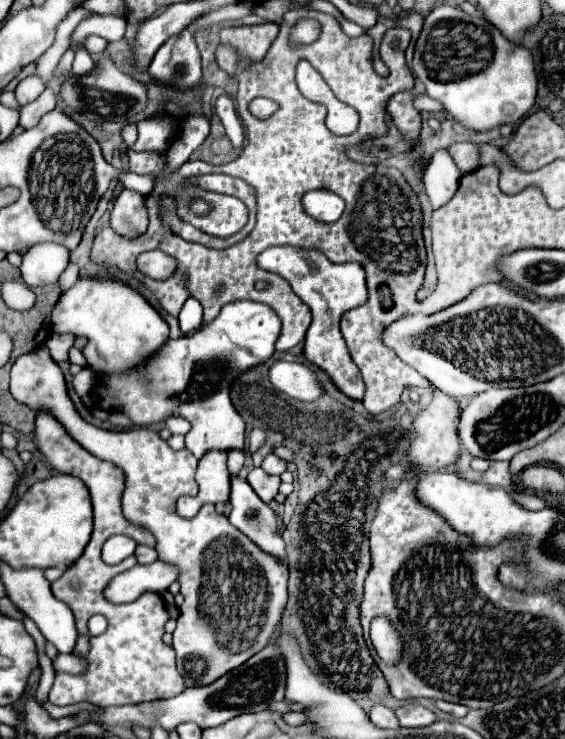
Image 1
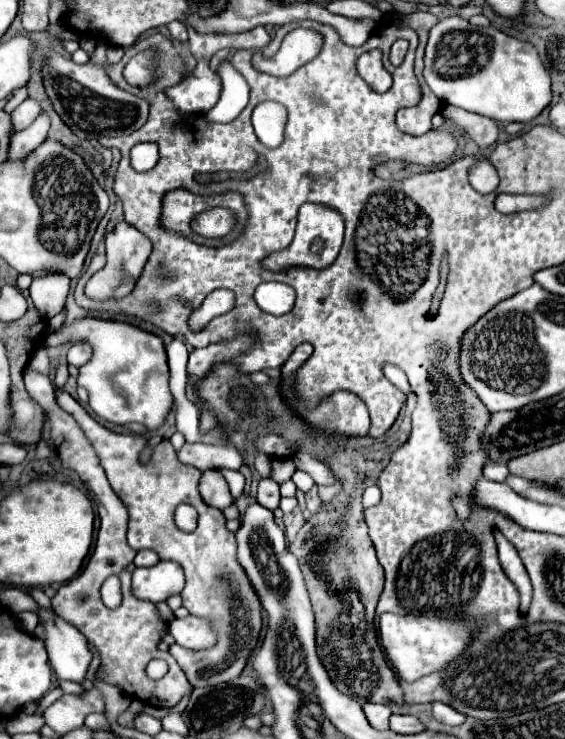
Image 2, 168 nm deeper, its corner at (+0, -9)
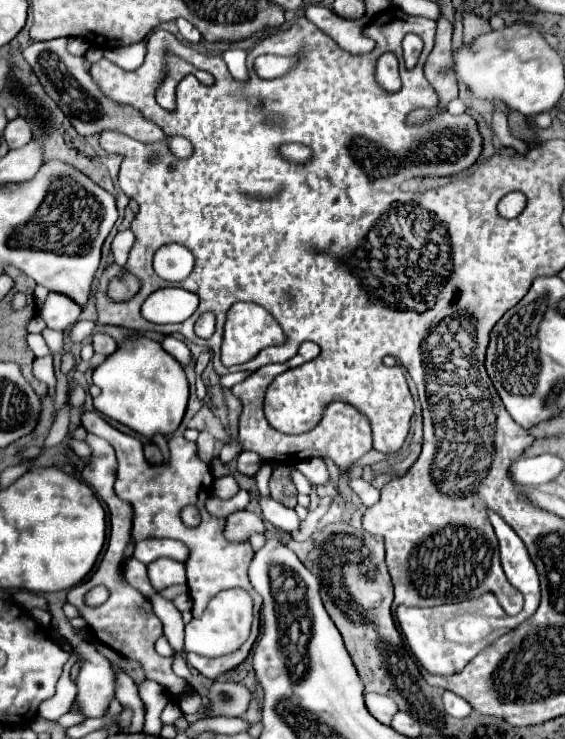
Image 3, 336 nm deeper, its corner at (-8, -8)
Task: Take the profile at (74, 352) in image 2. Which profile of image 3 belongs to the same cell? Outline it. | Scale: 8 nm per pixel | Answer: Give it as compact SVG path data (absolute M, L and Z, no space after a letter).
M100 332L92 336L92 346L94 346L94 352L104 354L104 356L110 356L110 354L118 348L118 344L114 342L112 336L108 336L108 334L100 334Z

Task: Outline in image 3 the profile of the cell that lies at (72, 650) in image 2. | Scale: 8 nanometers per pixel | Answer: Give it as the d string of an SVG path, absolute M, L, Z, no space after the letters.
M80 642L72 648L72 654L78 656L80 662L76 702L84 716L102 718L114 698L114 672L110 662L90 642Z

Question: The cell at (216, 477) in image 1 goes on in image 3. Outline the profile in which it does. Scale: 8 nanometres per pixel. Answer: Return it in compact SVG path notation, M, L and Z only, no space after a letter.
M222 476L214 482L214 494L218 498L232 498L238 492L238 482L234 480L234 476Z

